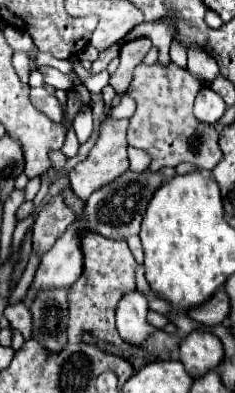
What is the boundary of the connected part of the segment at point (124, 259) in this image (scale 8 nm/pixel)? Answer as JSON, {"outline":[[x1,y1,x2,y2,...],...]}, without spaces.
{"outline":[[81,233,81,253,83,253,83,275,69,287,69,323,67,323,67,337,69,343,79,343,83,331,91,331,95,337,121,345,125,351,131,345,123,343,117,327,115,327,115,309,117,303,135,291,135,269,137,261,133,259,125,241,107,241,95,233]]}

